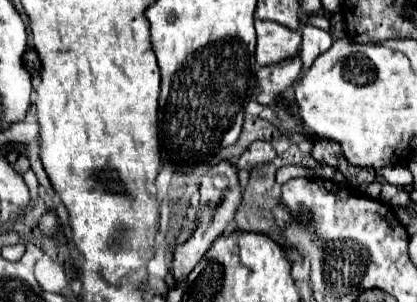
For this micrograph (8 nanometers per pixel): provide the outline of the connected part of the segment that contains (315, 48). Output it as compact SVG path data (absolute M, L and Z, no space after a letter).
M303 26L301 36L303 36L303 44L301 44L303 72L307 72L309 64L313 64L313 60L333 44L333 38L329 32L315 26Z

